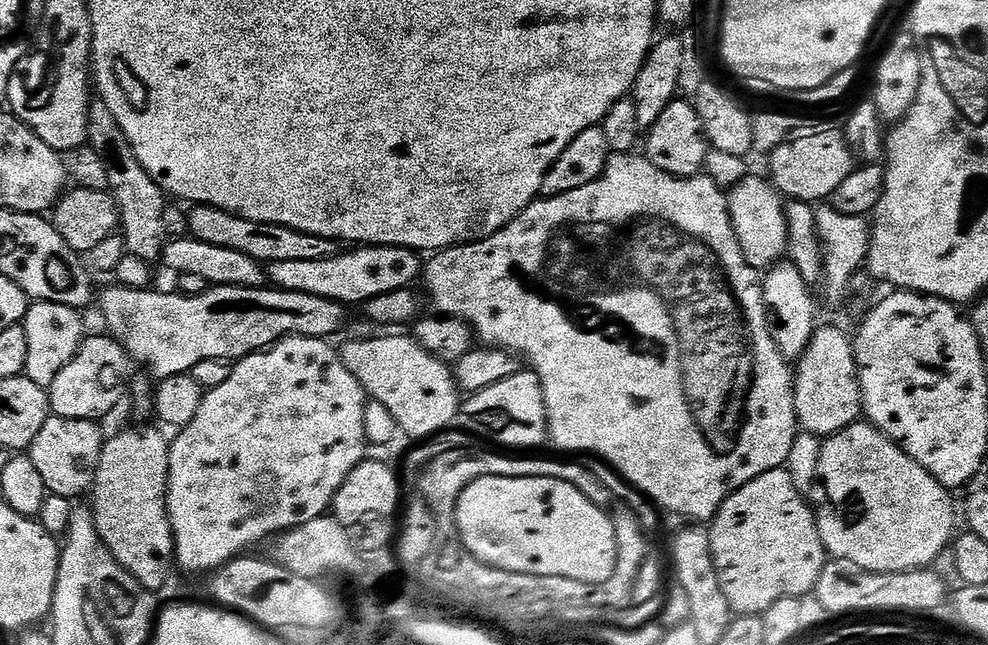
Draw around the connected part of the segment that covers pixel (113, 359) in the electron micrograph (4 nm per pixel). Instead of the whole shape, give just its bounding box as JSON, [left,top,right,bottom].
[50,335,130,421]

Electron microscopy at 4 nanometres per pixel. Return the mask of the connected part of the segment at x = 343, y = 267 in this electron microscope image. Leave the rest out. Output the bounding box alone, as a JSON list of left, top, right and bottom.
[266,246,422,306]

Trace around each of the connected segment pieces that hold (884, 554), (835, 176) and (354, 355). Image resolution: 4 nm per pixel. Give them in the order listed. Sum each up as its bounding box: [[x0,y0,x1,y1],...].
[[810,422,958,572],[770,130,854,201],[339,334,462,442]]

